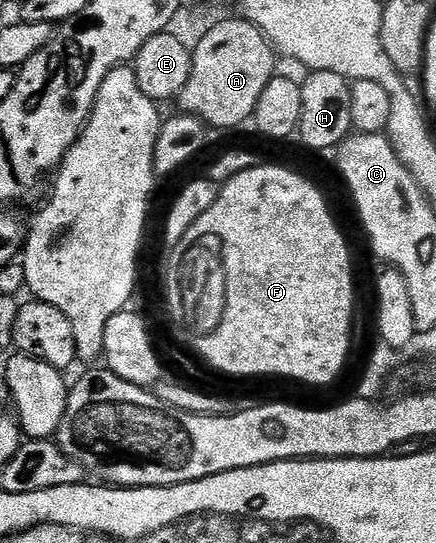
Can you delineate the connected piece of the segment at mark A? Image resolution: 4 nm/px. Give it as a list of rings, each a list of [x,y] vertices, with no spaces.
[[[242,17],[227,20],[206,34],[193,50],[191,76],[178,97],[178,106],[202,119],[208,128],[239,127],[254,116],[261,93],[276,78],[275,59],[275,48],[253,24]]]

